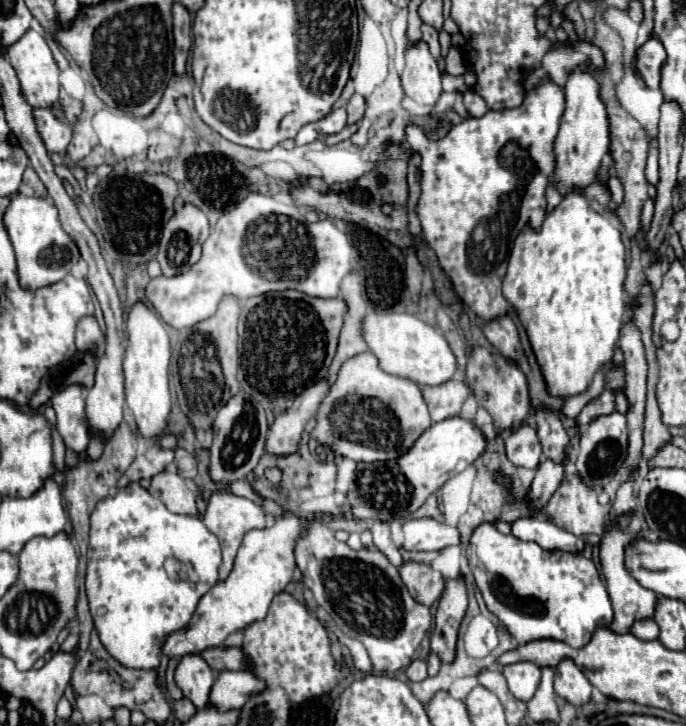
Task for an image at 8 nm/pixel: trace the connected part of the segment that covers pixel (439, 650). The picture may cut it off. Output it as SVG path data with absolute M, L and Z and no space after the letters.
M462 578L448 580L446 590L438 602L438 612L434 620L434 630L430 636L432 652L442 662L454 662L456 658L456 642L462 618L468 608L466 584Z

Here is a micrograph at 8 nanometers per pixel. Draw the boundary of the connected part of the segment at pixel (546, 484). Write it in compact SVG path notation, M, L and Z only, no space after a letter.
M550 458L544 460L544 464L540 464L540 468L536 470L536 478L528 494L530 504L542 508L550 500L562 478L564 478L564 462L552 462Z

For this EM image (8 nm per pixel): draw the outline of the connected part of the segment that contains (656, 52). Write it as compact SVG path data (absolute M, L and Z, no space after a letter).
M650 38L642 48L638 48L636 68L642 74L648 88L654 88L654 90L658 88L664 62L666 62L666 52L660 40Z

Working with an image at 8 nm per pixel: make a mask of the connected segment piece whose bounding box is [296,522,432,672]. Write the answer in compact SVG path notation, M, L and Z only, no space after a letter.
M312 522L308 534L296 546L296 564L298 568L302 568L302 584L312 590L316 604L332 616L332 620L346 636L356 638L366 646L374 664L374 672L396 672L412 662L414 652L418 650L422 638L432 626L432 614L430 608L422 606L408 594L408 588L404 586L398 568L392 566L384 554L372 552L368 548L352 550L346 542L338 542L328 526Z

